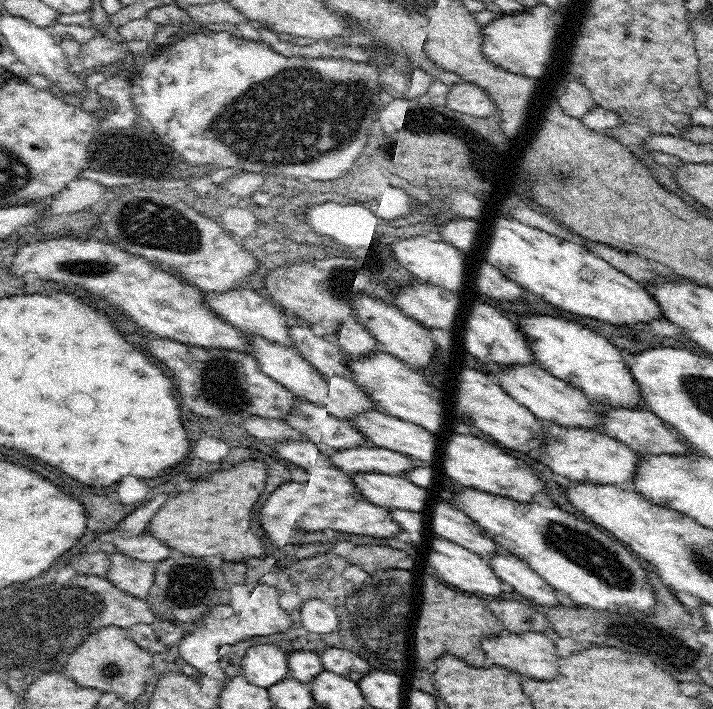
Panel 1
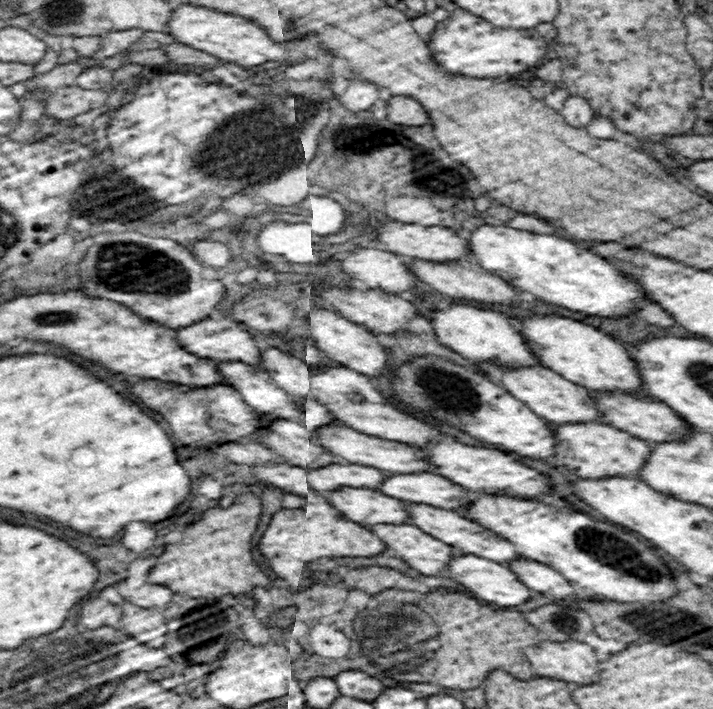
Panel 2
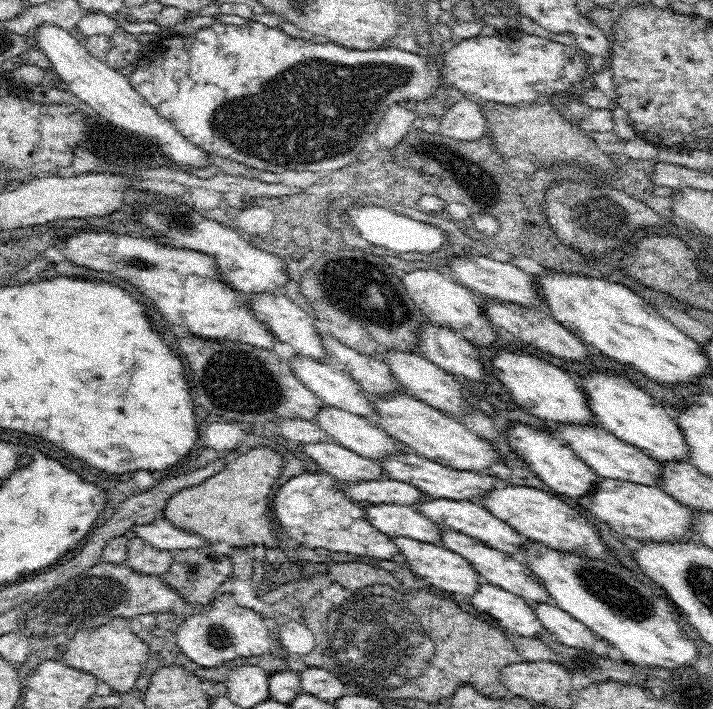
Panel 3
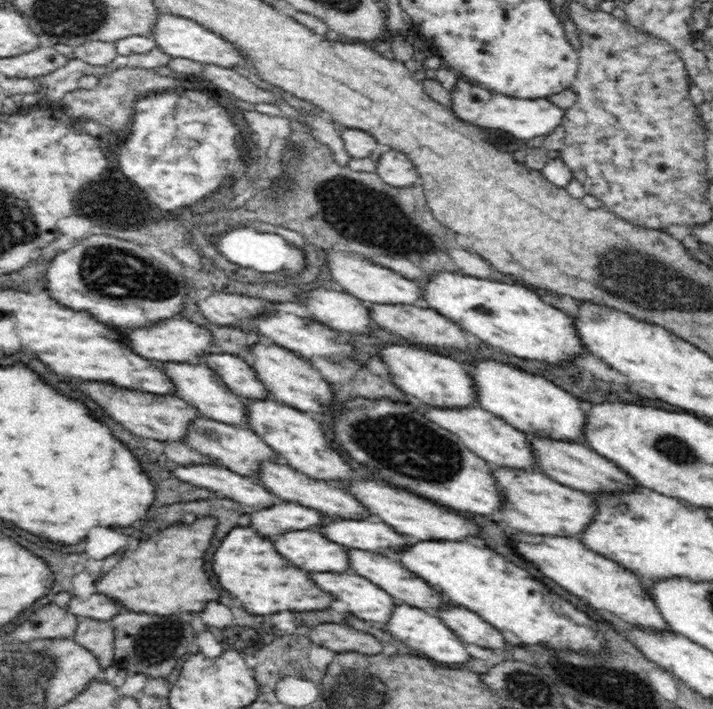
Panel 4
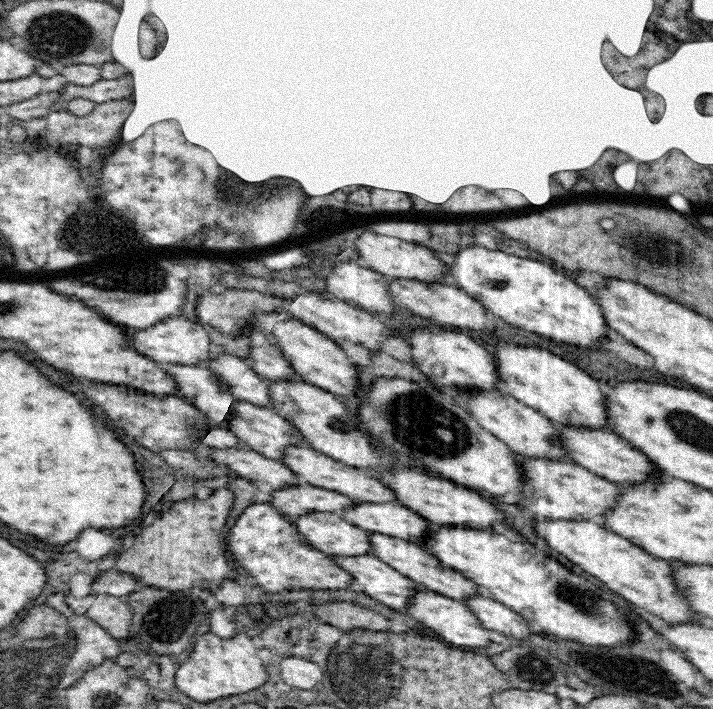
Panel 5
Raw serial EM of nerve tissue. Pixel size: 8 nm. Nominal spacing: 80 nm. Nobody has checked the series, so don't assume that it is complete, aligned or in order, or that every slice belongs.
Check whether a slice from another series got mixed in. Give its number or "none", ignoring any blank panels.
none

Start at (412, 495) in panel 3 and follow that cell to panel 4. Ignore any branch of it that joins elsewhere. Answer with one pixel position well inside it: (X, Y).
(285, 517)

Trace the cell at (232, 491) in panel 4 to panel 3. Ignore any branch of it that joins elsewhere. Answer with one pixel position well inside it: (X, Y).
(337, 461)

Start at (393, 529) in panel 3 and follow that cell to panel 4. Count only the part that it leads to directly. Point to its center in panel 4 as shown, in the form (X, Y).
(311, 551)

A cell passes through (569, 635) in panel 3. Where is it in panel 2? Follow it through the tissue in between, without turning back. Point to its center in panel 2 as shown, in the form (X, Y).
(538, 577)

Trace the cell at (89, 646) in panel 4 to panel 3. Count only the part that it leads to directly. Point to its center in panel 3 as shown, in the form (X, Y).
(142, 558)

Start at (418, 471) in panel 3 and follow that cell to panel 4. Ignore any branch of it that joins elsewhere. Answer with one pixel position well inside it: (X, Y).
(283, 481)

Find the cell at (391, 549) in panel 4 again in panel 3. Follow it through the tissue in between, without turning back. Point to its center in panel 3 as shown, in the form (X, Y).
(471, 520)

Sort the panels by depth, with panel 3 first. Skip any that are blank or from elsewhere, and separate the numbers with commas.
3, 1, 2, 5, 4

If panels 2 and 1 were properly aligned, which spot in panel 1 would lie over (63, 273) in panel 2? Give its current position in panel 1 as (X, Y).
(79, 222)

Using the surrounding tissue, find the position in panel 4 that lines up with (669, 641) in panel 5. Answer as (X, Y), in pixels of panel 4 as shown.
(659, 660)

